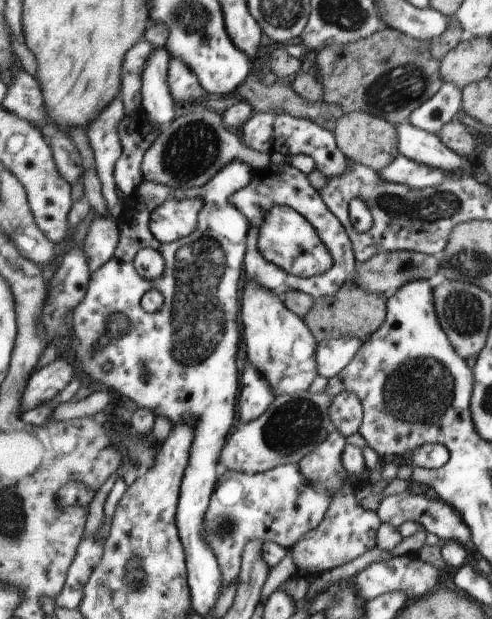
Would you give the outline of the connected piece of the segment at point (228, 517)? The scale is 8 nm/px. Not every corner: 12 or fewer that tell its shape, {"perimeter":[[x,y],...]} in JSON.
{"perimeter":[[300,463],[226,471],[205,515],[225,586],[245,545],[287,550],[320,526],[335,491]]}

